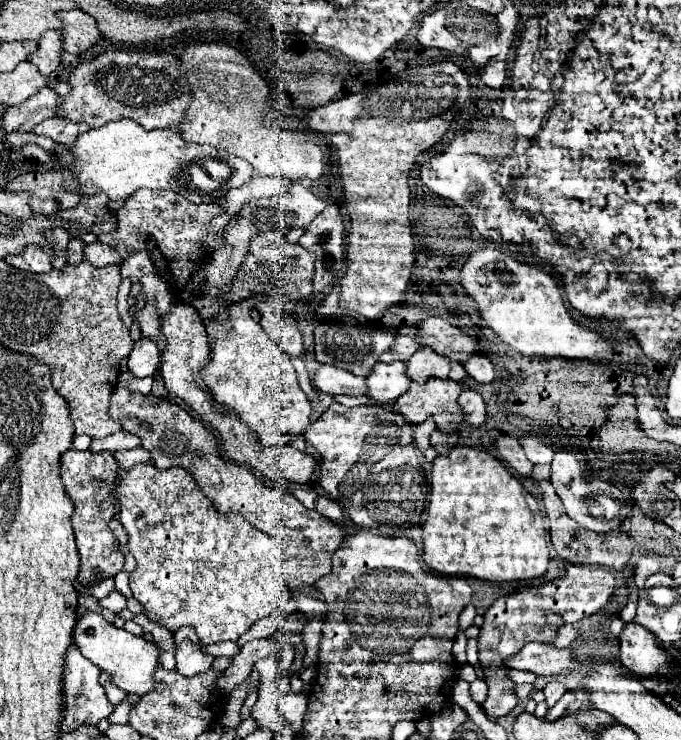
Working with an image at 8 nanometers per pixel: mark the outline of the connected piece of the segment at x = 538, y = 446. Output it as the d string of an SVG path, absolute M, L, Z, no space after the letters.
M531 436L521 438L519 442L521 442L527 458L529 458L533 464L551 464L551 458L555 456L553 448L541 444L539 440L535 440L535 438L531 438Z

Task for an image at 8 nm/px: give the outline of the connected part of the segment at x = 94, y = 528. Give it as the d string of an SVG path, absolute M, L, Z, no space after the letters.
M69 448L61 454L61 482L65 492L75 502L75 512L71 516L71 524L75 530L75 542L81 558L81 570L77 580L87 586L99 582L103 578L115 576L123 570L123 554L119 552L117 540L107 528L109 520L117 514L117 498L115 484L119 476L119 464L115 462L111 452L91 452L91 450L75 450Z

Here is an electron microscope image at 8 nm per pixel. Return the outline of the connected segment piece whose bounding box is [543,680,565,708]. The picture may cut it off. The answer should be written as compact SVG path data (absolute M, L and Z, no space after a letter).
M549 682L545 688L543 688L543 692L545 692L545 700L547 700L547 704L549 704L549 708L563 696L563 692L565 692L565 686L561 684L561 682Z

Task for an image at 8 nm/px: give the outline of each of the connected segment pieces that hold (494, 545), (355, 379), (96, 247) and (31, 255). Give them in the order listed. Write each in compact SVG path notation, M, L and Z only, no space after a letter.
M455 446L447 456L437 456L433 462L431 500L423 526L423 560L433 572L445 576L461 574L489 582L541 578L549 568L549 548L541 514L535 508L535 498L523 490L521 482L497 458L471 446Z
M323 364L311 382L317 390L327 394L345 394L345 396L365 396L367 394L367 380L351 374L349 370L335 368L331 364Z
M101 242L87 244L83 252L85 252L85 260L91 262L93 266L97 266L97 268L107 266L107 264L119 264L121 262L119 252L111 250L107 244L101 244Z
M27 246L23 250L23 254L19 256L7 256L5 262L9 266L15 266L19 270L27 270L27 272L35 272L35 274L45 274L53 270L53 252L43 252L43 248L39 246Z

